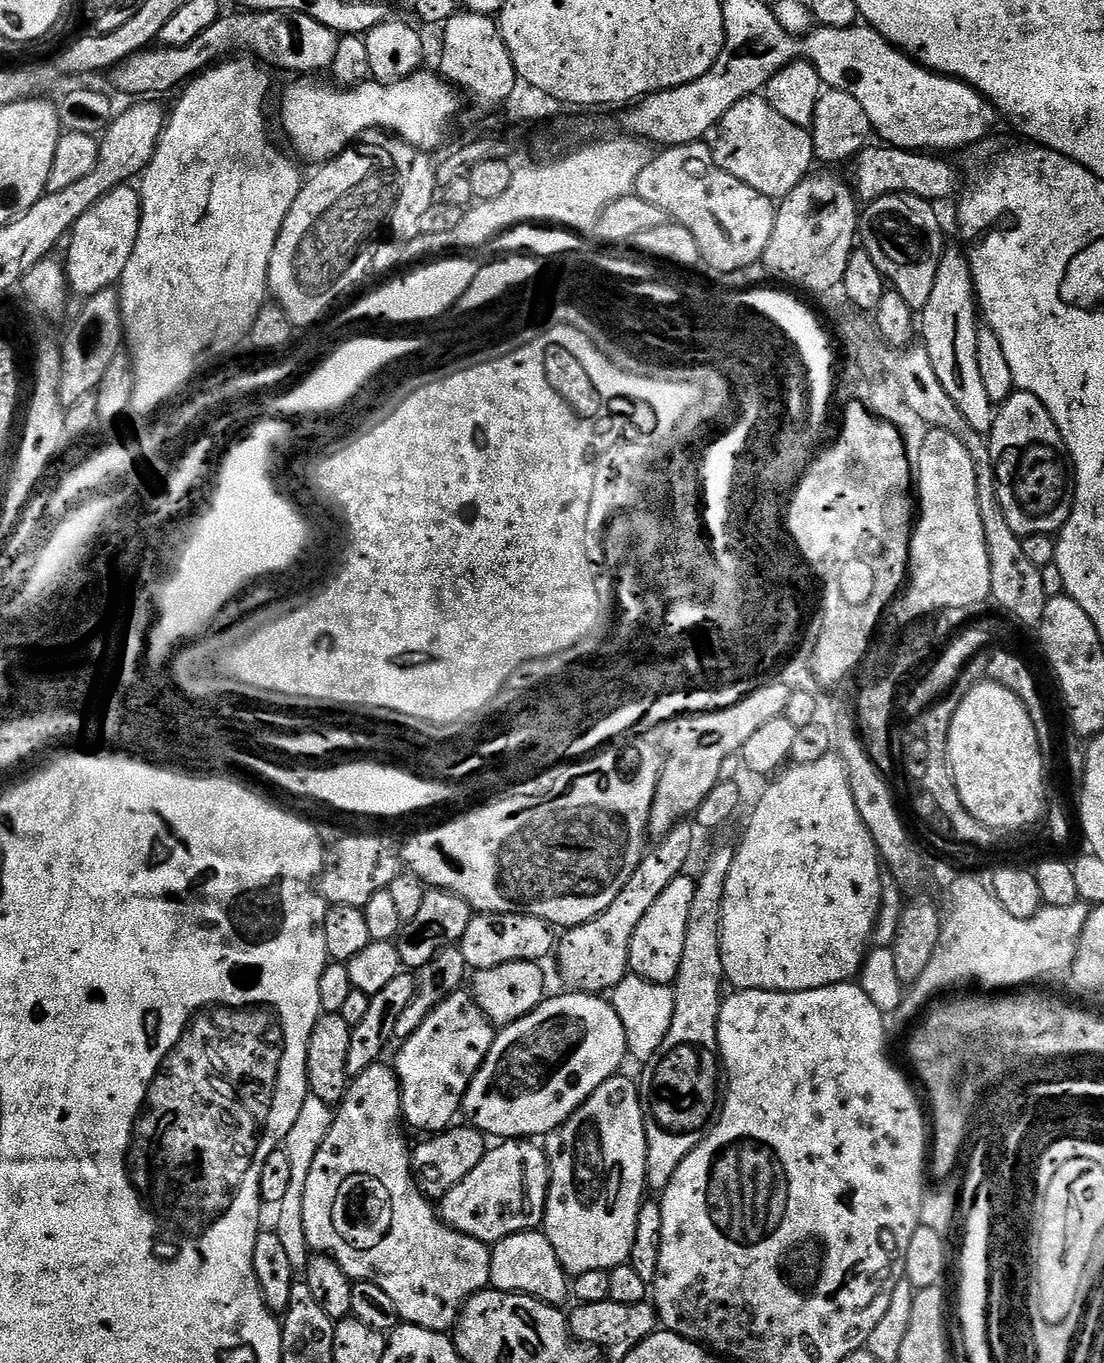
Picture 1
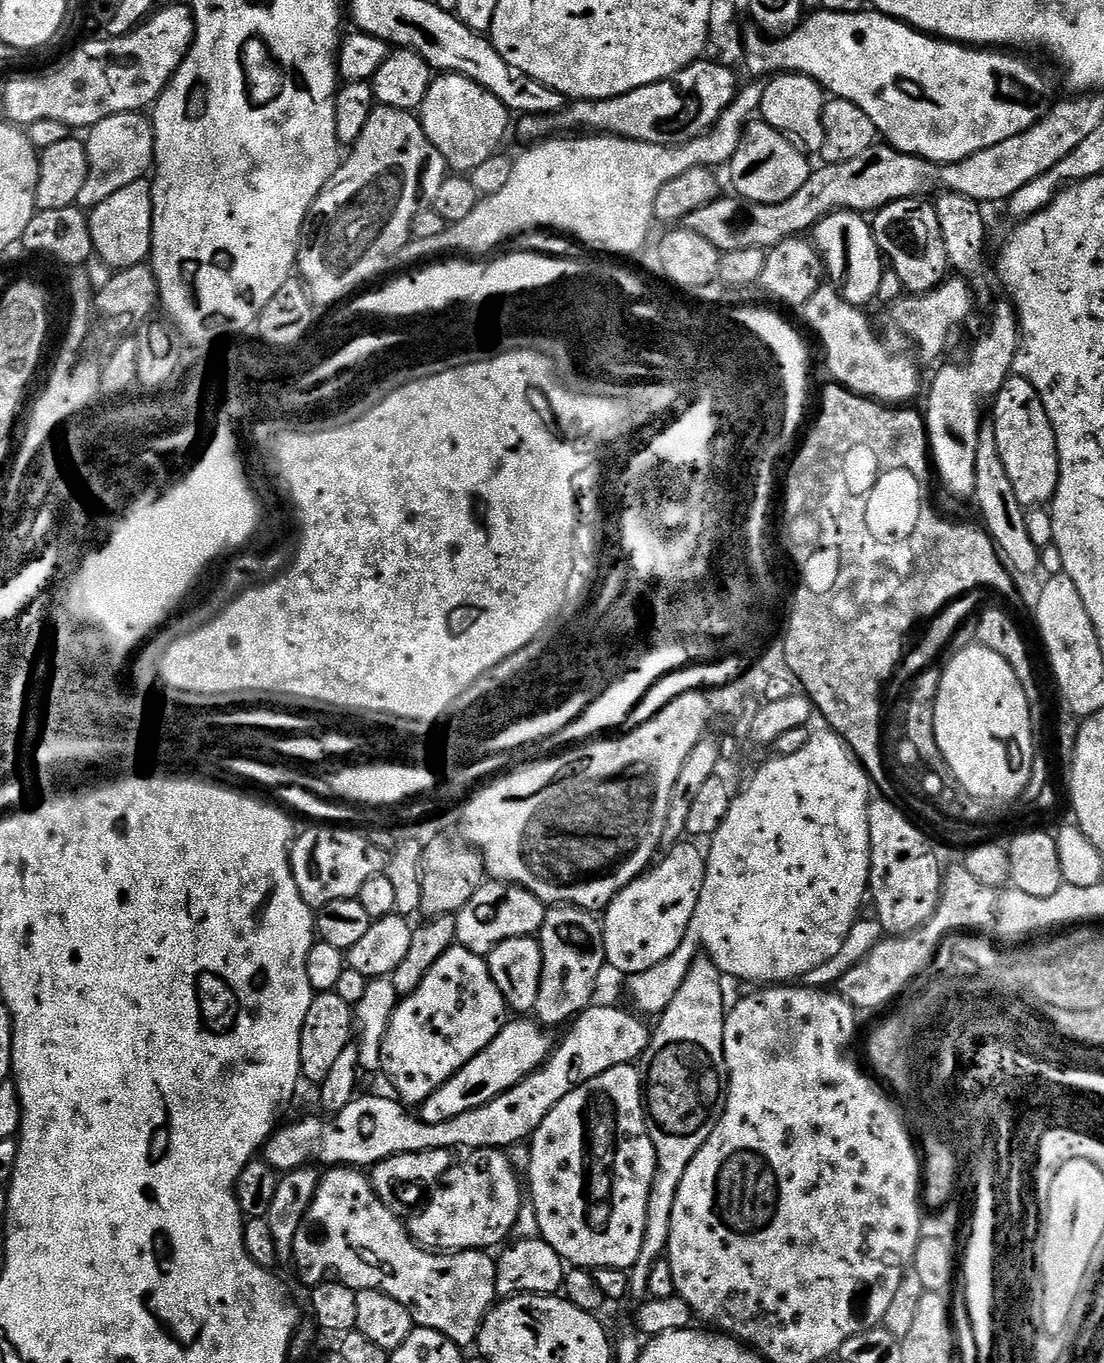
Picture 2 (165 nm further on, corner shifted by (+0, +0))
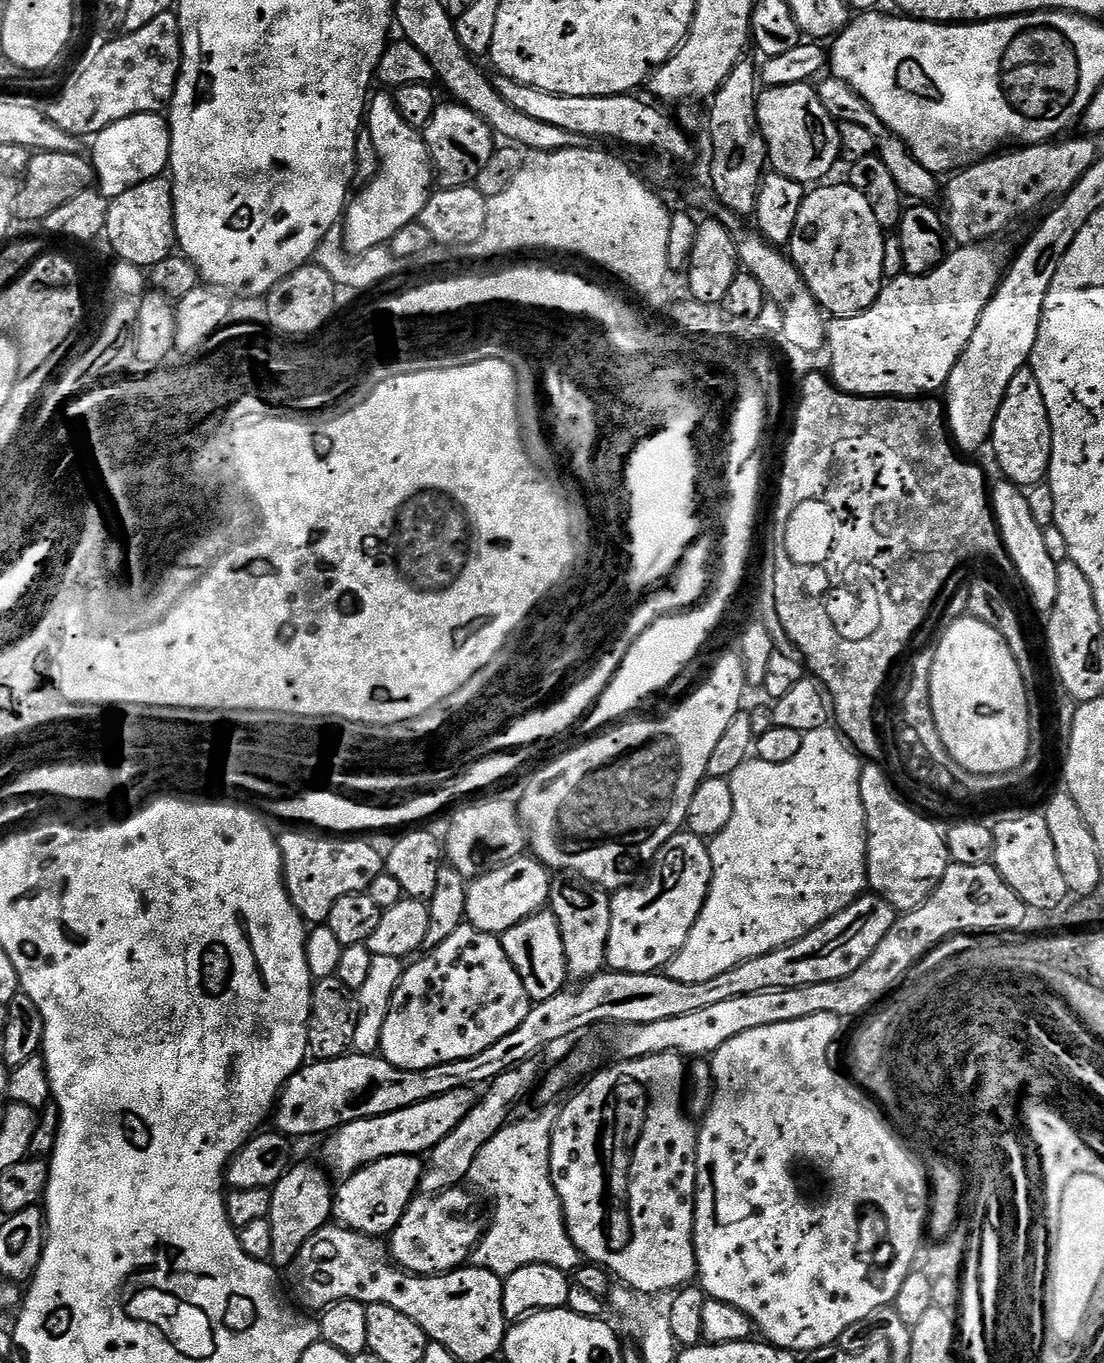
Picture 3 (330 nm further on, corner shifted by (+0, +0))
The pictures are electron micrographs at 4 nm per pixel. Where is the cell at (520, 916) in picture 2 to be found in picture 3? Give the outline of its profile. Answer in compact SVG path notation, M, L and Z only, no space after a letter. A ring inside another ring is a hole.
M528 854L503 864L500 868L485 871L467 885L468 897L465 902L467 923L473 924L483 932L503 934L506 930L518 926L518 922L541 911L549 903L553 881L553 873Z

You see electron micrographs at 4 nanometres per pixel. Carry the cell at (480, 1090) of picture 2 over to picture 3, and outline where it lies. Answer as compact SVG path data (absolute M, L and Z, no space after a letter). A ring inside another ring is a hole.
M459 1088L450 1090L450 1094L438 1094L438 1098L418 1102L406 1110L394 1110L394 1114L382 1114L378 1118L343 1124L336 1129L331 1137L332 1144L326 1145L324 1152L332 1159L340 1178L353 1176L358 1169L382 1158L428 1154L466 1118L477 1099L473 1089Z

